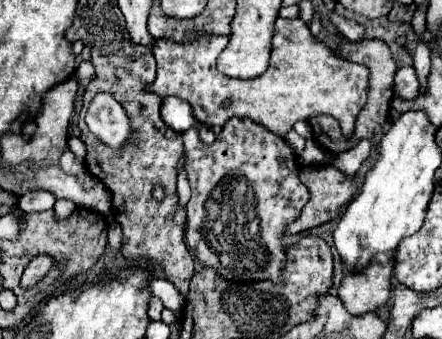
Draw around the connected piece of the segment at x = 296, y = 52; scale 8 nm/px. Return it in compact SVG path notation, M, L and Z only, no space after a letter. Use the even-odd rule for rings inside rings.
M278 18L276 20L276 34L274 34L274 40L272 40L270 66L262 76L258 76L254 80L236 80L236 78L228 78L222 72L218 72L216 58L226 48L226 44L228 44L228 36L206 36L206 38L200 36L196 40L188 40L188 42L182 42L182 44L174 42L174 40L156 40L156 46L154 46L152 54L156 58L158 70L156 70L156 80L154 80L152 86L148 86L148 90L156 92L156 94L162 94L162 98L166 98L166 96L184 98L186 102L190 102L196 120L206 124L206 126L222 126L228 118L232 118L236 114L236 116L252 118L254 122L262 124L264 128L268 128L270 132L274 132L278 136L286 136L298 120L308 120L310 116L330 114L340 122L342 134L346 138L350 138L354 134L356 116L368 100L370 72L362 64L342 60L330 46L320 42L310 32L310 26L304 20L300 20L300 18L296 18L296 20ZM226 98L232 100L232 106L228 110L222 108L222 102Z

